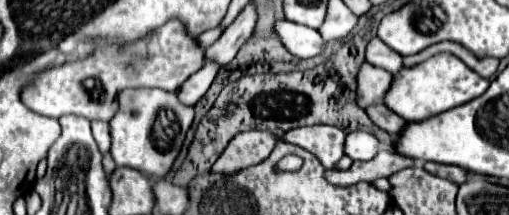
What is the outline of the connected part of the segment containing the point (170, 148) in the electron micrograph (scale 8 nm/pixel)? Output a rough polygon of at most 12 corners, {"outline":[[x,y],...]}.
{"outline":[[160,89],[118,93],[110,153],[164,177],[194,107]]}

